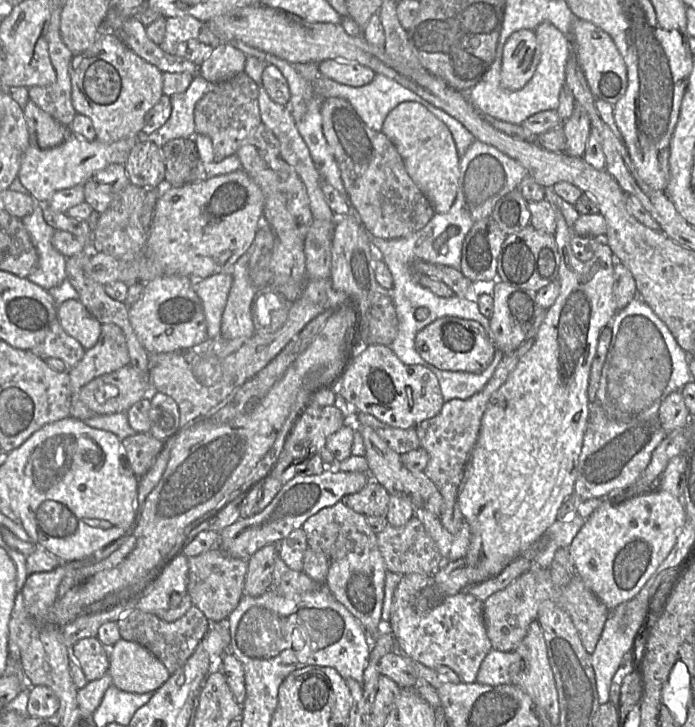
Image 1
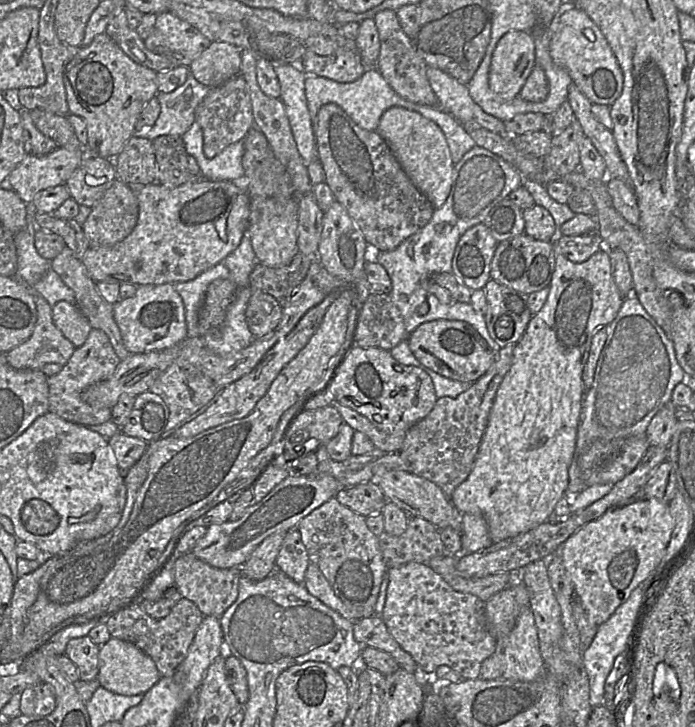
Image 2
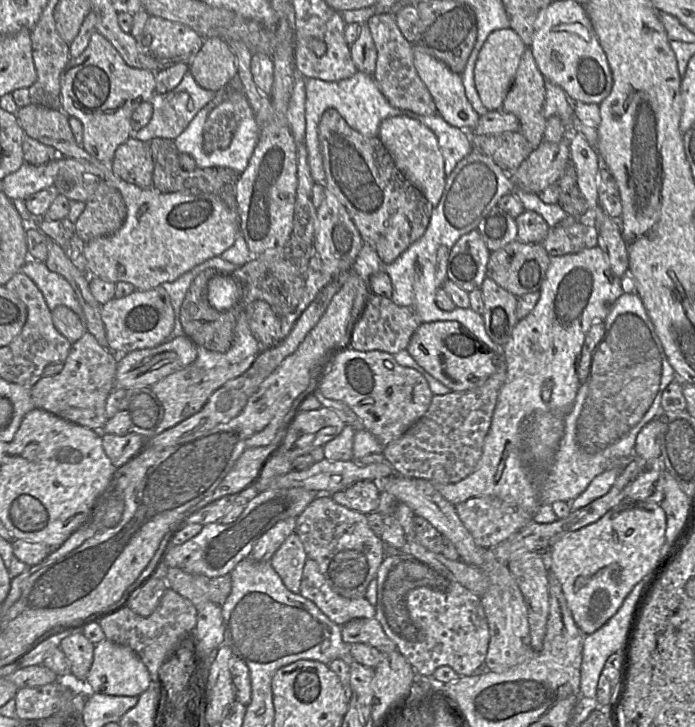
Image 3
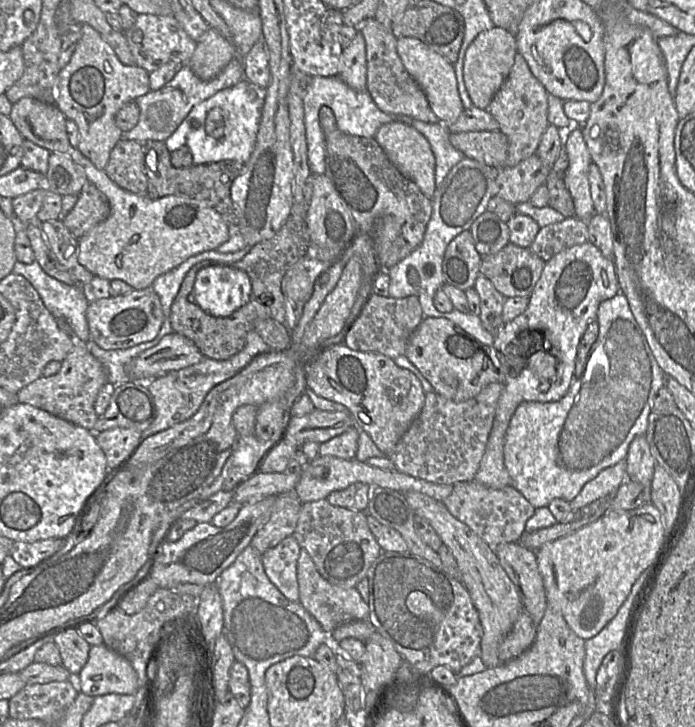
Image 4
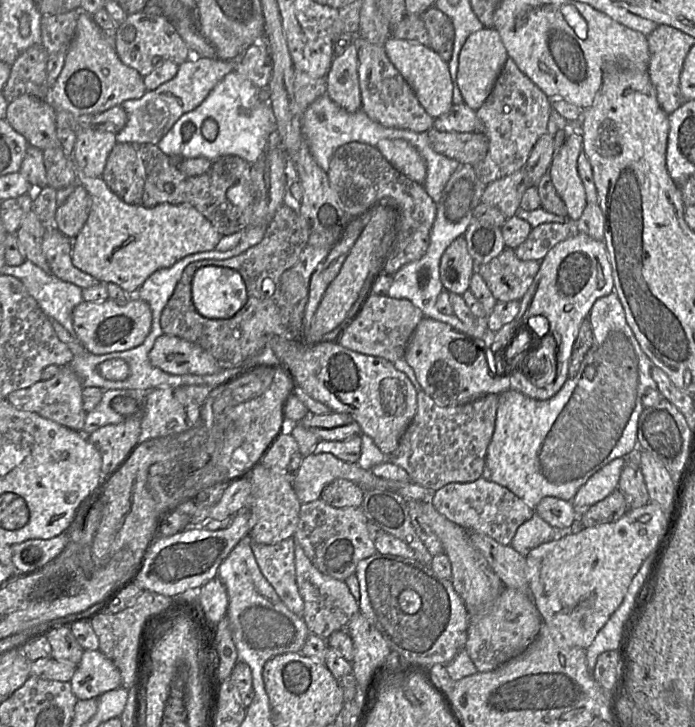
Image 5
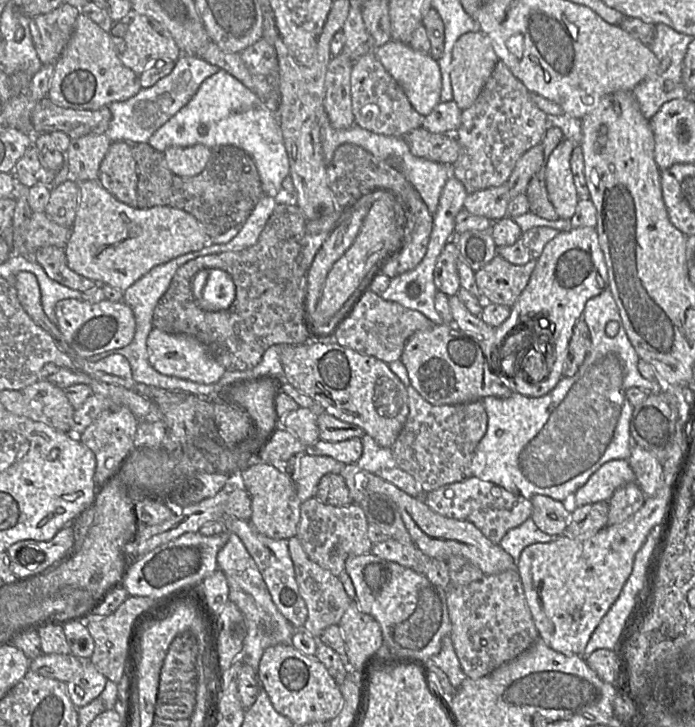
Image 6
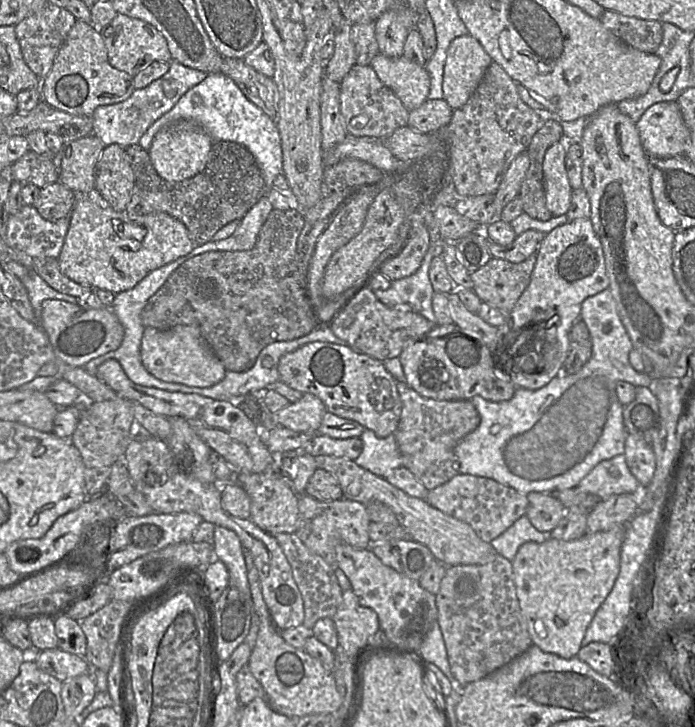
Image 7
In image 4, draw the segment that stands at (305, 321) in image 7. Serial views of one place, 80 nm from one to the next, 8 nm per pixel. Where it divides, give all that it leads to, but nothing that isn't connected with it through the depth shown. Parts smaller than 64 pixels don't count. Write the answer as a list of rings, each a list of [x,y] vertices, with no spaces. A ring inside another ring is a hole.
[[[290,215],[272,238],[253,246],[241,260],[233,264],[226,264],[225,266],[245,272],[251,286],[248,300],[226,317],[214,317],[205,313],[194,300],[194,282],[197,272],[206,266],[218,264],[207,260],[195,264],[185,275],[171,304],[169,322],[173,333],[191,340],[204,357],[223,361],[228,360],[243,349],[247,334],[254,330],[256,320],[272,318],[284,324],[286,299],[281,290],[281,281],[285,273],[307,255],[310,242],[306,222],[301,219],[294,219]]]

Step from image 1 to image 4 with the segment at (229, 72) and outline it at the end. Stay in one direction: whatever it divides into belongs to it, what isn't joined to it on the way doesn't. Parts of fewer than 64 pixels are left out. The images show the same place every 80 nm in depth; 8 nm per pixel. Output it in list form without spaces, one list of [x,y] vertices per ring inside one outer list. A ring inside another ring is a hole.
[[[209,27],[197,42],[189,66],[197,77],[209,81],[216,78],[235,57],[236,48],[232,42]]]

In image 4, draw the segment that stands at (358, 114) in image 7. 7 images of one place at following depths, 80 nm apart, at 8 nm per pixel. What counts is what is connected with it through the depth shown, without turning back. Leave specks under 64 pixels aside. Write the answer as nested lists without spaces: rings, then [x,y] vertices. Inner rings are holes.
[[[371,18],[362,23],[359,33],[363,35],[366,45],[366,91],[377,107],[387,114],[402,114],[427,123],[439,122],[424,91],[404,67],[397,53],[398,38],[392,30]]]

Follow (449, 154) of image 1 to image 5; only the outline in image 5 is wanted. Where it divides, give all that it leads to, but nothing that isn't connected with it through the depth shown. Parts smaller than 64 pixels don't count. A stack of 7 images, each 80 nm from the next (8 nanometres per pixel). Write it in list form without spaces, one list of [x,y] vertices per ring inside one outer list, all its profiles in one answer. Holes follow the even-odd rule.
[[[383,139],[376,147],[398,171],[423,186],[426,163],[415,147],[402,139]]]

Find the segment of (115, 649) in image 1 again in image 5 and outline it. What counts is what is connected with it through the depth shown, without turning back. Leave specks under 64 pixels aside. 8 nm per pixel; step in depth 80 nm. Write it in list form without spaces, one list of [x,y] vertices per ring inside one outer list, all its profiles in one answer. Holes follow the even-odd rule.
[[[85,650],[70,680],[78,700],[98,698],[121,686],[121,675],[114,663],[99,650]]]

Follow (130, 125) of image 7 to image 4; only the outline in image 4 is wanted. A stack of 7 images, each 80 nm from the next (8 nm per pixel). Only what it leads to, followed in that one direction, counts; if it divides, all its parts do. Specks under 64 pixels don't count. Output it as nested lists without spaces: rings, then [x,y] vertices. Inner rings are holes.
[[[237,56],[216,78],[209,81],[201,80],[194,74],[189,64],[184,64],[175,77],[164,87],[157,91],[149,91],[134,101],[140,110],[139,120],[133,129],[124,133],[124,138],[140,143],[151,140],[165,142],[196,105],[212,97],[220,90],[236,85],[243,79],[242,60]]]

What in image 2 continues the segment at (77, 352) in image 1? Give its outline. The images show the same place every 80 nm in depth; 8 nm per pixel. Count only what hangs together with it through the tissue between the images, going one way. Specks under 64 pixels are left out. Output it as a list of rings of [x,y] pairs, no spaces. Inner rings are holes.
[[[27,287],[35,302],[37,320],[31,336],[5,353],[6,360],[17,370],[40,370],[46,364],[64,366],[76,347],[55,326],[47,301],[33,287]]]

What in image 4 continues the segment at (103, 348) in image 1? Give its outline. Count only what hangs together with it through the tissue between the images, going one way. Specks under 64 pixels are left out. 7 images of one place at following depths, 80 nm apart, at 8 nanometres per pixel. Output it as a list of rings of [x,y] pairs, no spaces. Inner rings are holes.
[[[75,341],[73,349],[61,362],[60,370],[56,374],[50,377],[41,376],[40,378],[19,390],[16,393],[16,396],[18,403],[28,404],[35,408],[39,408],[53,416],[93,432],[94,425],[99,417],[94,409],[95,400],[100,389],[106,383],[108,383],[107,372],[102,363],[89,352],[84,343],[81,341]]]

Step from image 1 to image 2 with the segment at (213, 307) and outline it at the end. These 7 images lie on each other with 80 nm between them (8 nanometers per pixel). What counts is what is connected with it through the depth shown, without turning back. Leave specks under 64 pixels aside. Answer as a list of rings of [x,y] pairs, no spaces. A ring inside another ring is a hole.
[[[221,262],[190,281],[174,284],[175,290],[182,298],[185,307],[187,338],[202,336],[199,311],[204,301],[206,290],[214,280],[227,278],[230,278],[230,272]]]

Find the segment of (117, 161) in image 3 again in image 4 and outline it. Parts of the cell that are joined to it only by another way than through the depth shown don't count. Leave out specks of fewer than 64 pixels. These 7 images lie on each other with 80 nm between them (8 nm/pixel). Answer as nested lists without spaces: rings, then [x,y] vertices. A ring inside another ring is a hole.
[[[121,139],[111,151],[105,172],[122,189],[137,195],[146,194],[148,179],[143,143]]]

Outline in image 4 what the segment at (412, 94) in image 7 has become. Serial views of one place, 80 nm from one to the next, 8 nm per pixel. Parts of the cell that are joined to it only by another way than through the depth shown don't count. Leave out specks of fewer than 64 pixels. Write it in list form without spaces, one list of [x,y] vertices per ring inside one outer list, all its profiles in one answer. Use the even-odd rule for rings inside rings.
[[[410,37],[397,39],[397,53],[409,74],[424,91],[429,105],[445,125],[454,123],[464,111],[453,64],[445,57],[430,49],[422,40]]]

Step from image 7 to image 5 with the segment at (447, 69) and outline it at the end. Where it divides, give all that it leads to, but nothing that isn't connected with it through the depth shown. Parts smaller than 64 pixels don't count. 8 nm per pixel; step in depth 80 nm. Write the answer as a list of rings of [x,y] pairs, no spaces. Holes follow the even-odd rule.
[[[483,27],[467,37],[459,53],[456,78],[464,103],[468,107],[476,111],[483,105],[507,59],[507,50],[495,28]]]

